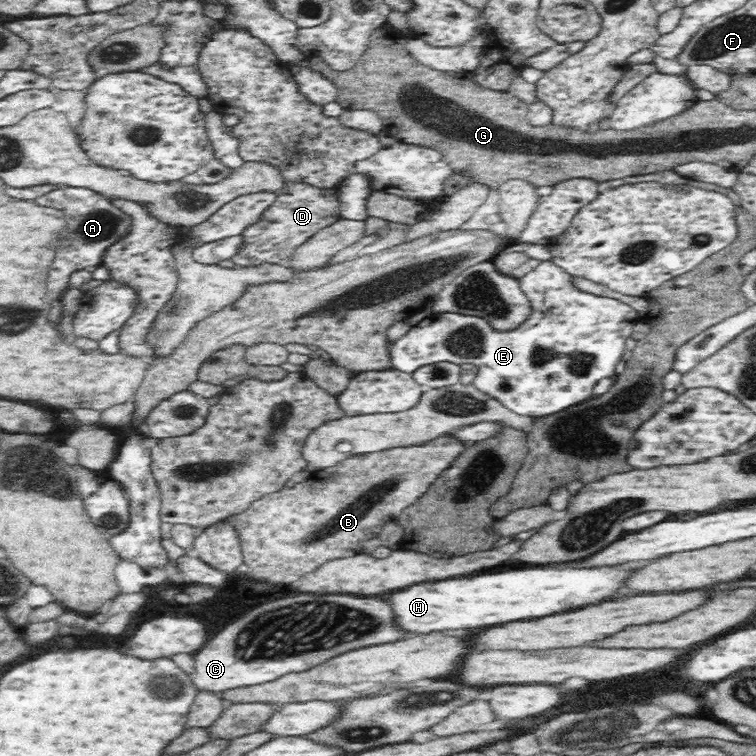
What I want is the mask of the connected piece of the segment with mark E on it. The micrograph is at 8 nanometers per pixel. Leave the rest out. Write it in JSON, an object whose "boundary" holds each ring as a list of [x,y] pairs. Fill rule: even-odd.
{"boundary":[[[551,260],[550,262],[540,261],[540,266],[536,266],[530,274],[526,274],[526,276],[520,280],[519,285],[522,286],[522,292],[526,294],[528,298],[532,298],[532,309],[534,309],[532,318],[529,318],[524,325],[520,326],[520,328],[510,332],[496,333],[496,331],[492,331],[490,324],[480,317],[448,312],[438,314],[433,313],[413,325],[412,328],[404,336],[398,338],[398,340],[394,340],[394,342],[386,340],[384,345],[386,345],[387,360],[390,361],[392,369],[406,373],[414,373],[414,370],[419,366],[432,364],[432,362],[448,361],[460,365],[464,363],[474,364],[479,367],[478,374],[476,374],[476,377],[472,382],[476,389],[482,391],[484,394],[489,394],[490,396],[498,398],[506,408],[510,408],[510,410],[513,410],[516,414],[528,417],[536,416],[534,419],[539,419],[542,418],[542,416],[546,417],[556,414],[556,412],[560,412],[561,410],[566,410],[568,406],[574,406],[574,404],[578,404],[578,402],[588,400],[590,396],[593,397],[594,384],[598,383],[598,380],[616,377],[614,369],[616,368],[616,364],[620,362],[622,355],[625,355],[626,340],[632,336],[634,326],[636,326],[638,320],[644,319],[640,316],[639,312],[636,312],[636,310],[632,308],[632,306],[628,306],[628,304],[624,304],[624,302],[620,302],[620,300],[614,300],[614,298],[600,298],[600,296],[594,296],[594,294],[576,290],[570,280],[571,276],[562,268],[554,266]]]}

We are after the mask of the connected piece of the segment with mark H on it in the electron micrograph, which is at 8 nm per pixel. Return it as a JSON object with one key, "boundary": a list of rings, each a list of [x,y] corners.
{"boundary":[[[528,568],[506,570],[498,574],[478,574],[468,578],[450,578],[442,582],[422,582],[404,590],[384,596],[384,602],[392,608],[394,624],[402,632],[428,634],[440,630],[468,630],[494,624],[506,624],[514,620],[540,618],[556,612],[574,610],[586,604],[596,604],[610,596],[610,590],[618,586],[618,578],[626,574],[626,568],[618,570],[554,570],[554,568]]]}

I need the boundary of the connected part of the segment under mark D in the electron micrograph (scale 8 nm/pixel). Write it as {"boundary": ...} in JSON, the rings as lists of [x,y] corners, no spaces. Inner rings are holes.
{"boundary":[[[285,181],[278,191],[277,199],[262,211],[256,222],[244,228],[241,233],[243,236],[241,248],[230,260],[240,267],[265,262],[277,265],[286,263],[294,252],[322,230],[322,227],[341,219],[340,205],[338,190],[335,188],[319,188],[309,182]]]}

